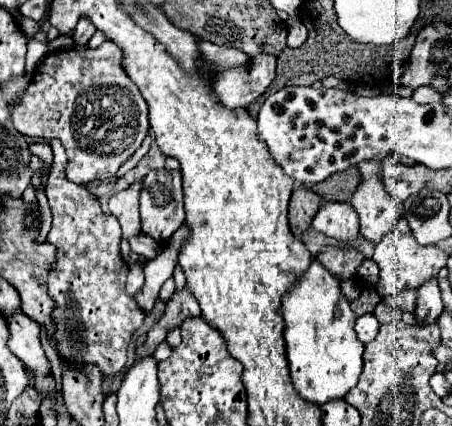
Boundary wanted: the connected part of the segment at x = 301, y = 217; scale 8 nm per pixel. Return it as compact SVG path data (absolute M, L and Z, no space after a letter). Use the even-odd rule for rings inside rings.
M298 186L292 192L290 206L288 206L288 218L290 218L288 224L290 224L290 230L296 238L300 238L310 228L310 222L316 216L322 202L324 200L318 194L314 194L312 190L308 190L304 186Z

